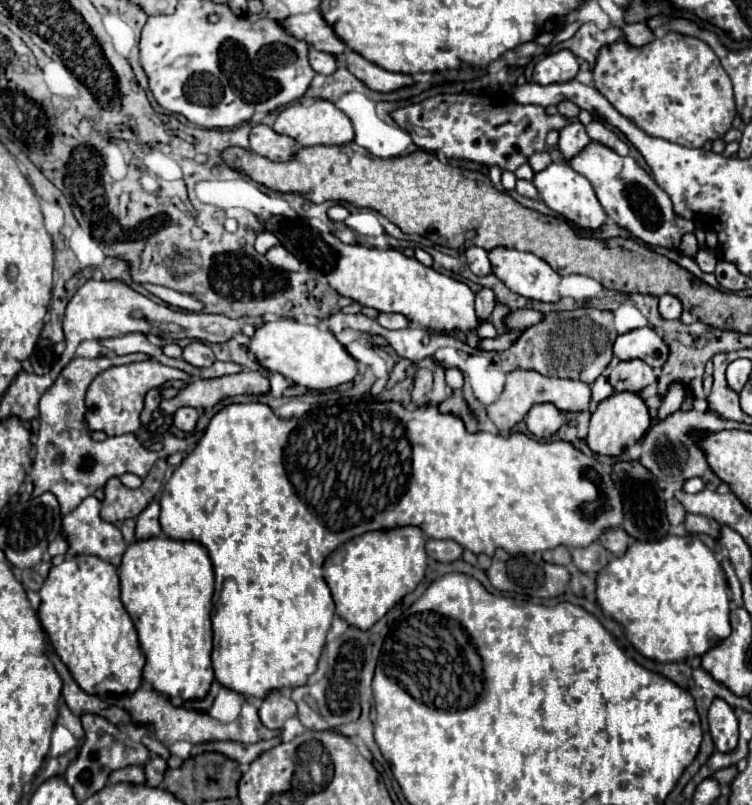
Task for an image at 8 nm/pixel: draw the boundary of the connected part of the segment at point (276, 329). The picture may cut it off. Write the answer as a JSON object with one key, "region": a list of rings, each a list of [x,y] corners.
{"region":[[[290,318],[260,324],[250,336],[246,350],[254,354],[256,362],[272,372],[280,372],[294,384],[302,384],[308,390],[328,390],[344,382],[352,382],[358,374],[356,362],[340,346],[336,336],[316,324],[300,324]]]}

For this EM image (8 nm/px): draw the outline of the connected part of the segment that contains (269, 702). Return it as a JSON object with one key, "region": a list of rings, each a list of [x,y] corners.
{"region":[[[270,690],[258,708],[262,724],[270,730],[282,728],[284,720],[294,714],[296,714],[296,704],[290,698],[286,698],[280,690]]]}

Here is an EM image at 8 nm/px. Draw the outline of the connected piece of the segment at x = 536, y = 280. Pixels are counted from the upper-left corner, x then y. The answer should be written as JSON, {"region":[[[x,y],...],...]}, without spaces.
{"region":[[[492,248],[488,252],[490,256],[490,264],[492,264],[492,274],[496,274],[510,290],[514,290],[516,294],[530,298],[530,300],[540,300],[540,302],[556,302],[560,300],[558,294],[558,284],[560,284],[560,276],[538,256],[530,254],[530,252],[520,252],[514,248]]]}

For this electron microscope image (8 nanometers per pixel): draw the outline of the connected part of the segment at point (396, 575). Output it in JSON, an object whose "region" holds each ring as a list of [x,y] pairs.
{"region":[[[398,526],[360,534],[336,550],[324,564],[324,580],[330,586],[336,614],[350,626],[368,630],[406,594],[410,594],[426,572],[426,536],[418,526]]]}

